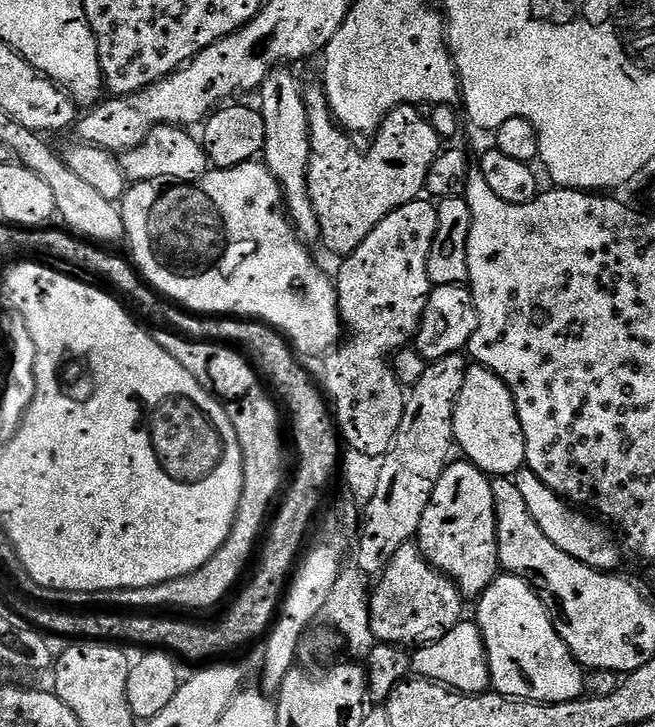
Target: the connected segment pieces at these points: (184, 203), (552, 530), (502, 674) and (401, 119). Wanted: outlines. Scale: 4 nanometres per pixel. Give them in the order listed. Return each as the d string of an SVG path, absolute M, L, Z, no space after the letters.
M253 162L234 166L233 168L212 168L205 172L201 180L191 182L176 182L169 186L158 180L137 180L129 183L124 189L124 196L118 201L118 207L122 214L124 223L124 234L126 245L132 251L130 260L138 269L141 277L161 297L183 306L193 314L215 314L220 318L255 318L263 323L272 325L279 330L290 341L293 349L305 357L323 357L332 351L342 340L342 321L340 318L340 307L336 301L336 285L331 275L327 276L322 269L316 265L314 257L308 253L309 245L301 240L292 226L291 220L284 206L284 195L280 184L274 178L274 174L262 162Z
M526 466L516 473L514 479L534 522L538 522L542 534L546 534L546 538L550 538L550 542L554 542L558 550L570 554L570 558L586 566L599 568L602 572L611 573L619 569L616 567L620 564L620 548L612 537L613 529L607 523L593 518L587 511L577 510L563 496L554 494L554 490L550 490L550 486L546 486L546 482L542 482L542 478L538 478L538 474L534 474Z
M507 574L497 575L475 604L474 622L484 639L491 687L501 696L538 704L561 704L585 695L585 669L572 656L566 642L562 642L558 630L554 630L543 599L525 580Z
M319 83L307 85L304 93L304 104L308 108L308 141L310 142L310 162L308 163L308 189L310 202L314 206L314 214L318 214L320 240L336 258L349 256L366 238L370 238L370 230L382 222L398 206L406 206L406 202L421 199L428 183L428 172L433 162L442 151L440 135L434 130L432 122L421 119L418 110L410 104L399 104L371 137L372 145L363 152L358 145L352 144L353 137L345 132L332 117L328 99Z

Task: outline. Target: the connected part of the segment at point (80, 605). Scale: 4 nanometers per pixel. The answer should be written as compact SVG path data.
M248 392L234 396L230 400L232 400L230 404L223 404L223 406L226 410L226 418L230 418L230 422L234 426L234 434L238 434L238 446L242 450L244 481L242 482L242 498L238 502L236 511L236 521L232 524L226 542L222 542L222 546L214 554L214 558L210 558L210 562L206 562L198 570L194 570L182 578L162 582L158 586L110 590L109 592L79 592L76 596L64 596L64 606L72 610L189 608L192 612L200 612L203 608L214 607L215 604L222 603L221 605L223 605L229 599L230 593L241 583L242 577L257 551L258 541L266 528L266 521L281 495L282 485L286 480L286 472L284 476L284 444L280 441L281 409L277 407L275 410L266 410L266 414L256 414Z

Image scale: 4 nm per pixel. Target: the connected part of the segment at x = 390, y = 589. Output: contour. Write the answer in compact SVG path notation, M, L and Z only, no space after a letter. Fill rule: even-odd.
M415 542L401 546L375 583L368 608L370 630L379 643L397 646L432 644L462 623L463 616L460 615L464 612L465 601L456 584L425 560L420 553L420 545Z

